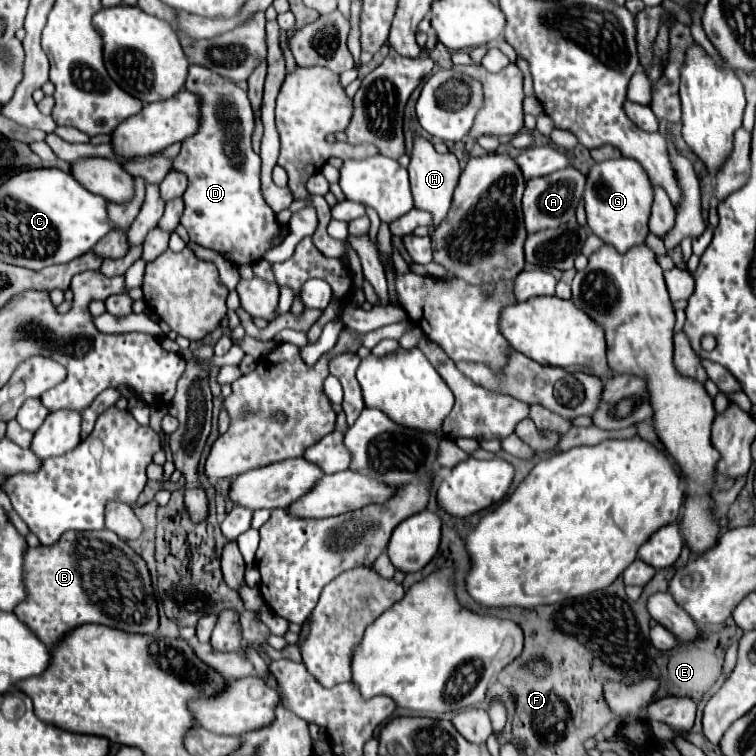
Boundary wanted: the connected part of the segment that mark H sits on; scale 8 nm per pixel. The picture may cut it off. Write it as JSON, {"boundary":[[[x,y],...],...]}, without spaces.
{"boundary":[[[416,138],[408,172],[410,172],[414,208],[432,214],[432,224],[430,224],[430,234],[432,234],[436,230],[436,226],[440,226],[440,222],[448,216],[448,210],[452,206],[452,194],[454,194],[454,190],[458,186],[458,178],[460,178],[458,158],[450,152],[448,154],[438,154],[428,140]]]}

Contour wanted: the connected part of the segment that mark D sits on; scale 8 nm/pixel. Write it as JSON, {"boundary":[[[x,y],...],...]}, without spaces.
{"boundary":[[[196,64],[188,70],[186,88],[202,98],[202,120],[200,130],[192,138],[186,138],[182,142],[182,150],[174,160],[174,170],[182,172],[188,178],[188,188],[184,192],[184,214],[180,224],[188,230],[192,242],[220,252],[234,264],[254,264],[266,250],[270,250],[270,238],[276,234],[278,222],[272,208],[264,204],[260,188],[260,156],[252,150],[250,144],[254,112],[248,94],[234,82]]]}

